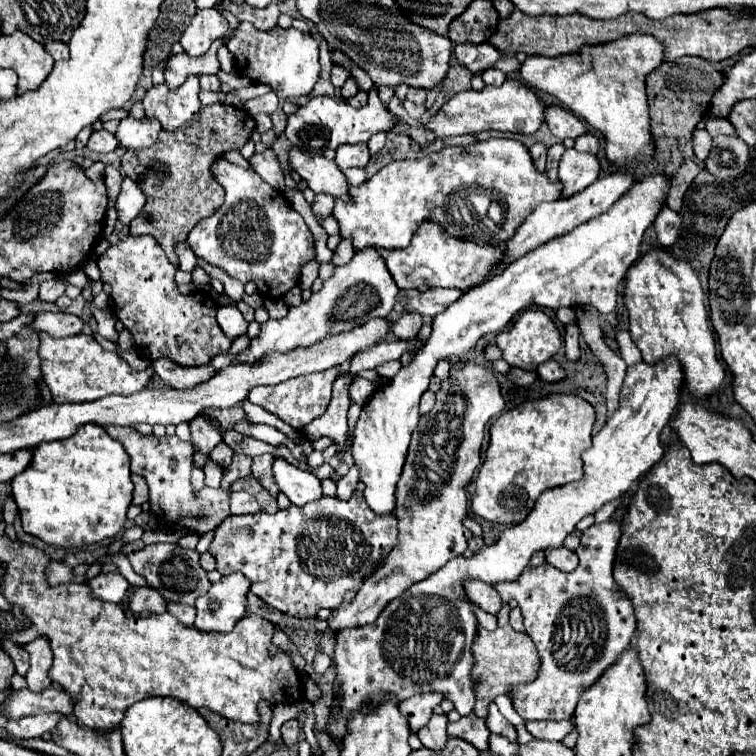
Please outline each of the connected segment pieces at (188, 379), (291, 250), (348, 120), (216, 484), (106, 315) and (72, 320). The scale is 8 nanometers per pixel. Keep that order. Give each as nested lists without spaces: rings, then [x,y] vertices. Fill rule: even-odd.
[[[159,358],[151,362],[151,368],[165,384],[177,390],[193,388],[217,374],[213,366],[177,366],[175,362],[169,362],[169,358]]]
[[[219,158],[213,166],[213,176],[225,188],[225,202],[213,216],[201,220],[189,232],[187,242],[191,250],[225,270],[231,278],[243,284],[255,282],[263,296],[281,298],[297,284],[297,270],[313,256],[311,230],[287,198],[257,174]]]
[[[375,88],[371,90],[371,100],[367,102],[367,106],[363,108],[353,108],[349,102],[345,100],[337,100],[337,98],[331,98],[331,96],[317,96],[317,98],[311,98],[305,106],[301,106],[295,114],[287,116],[287,128],[285,128],[285,136],[289,138],[289,142],[297,148],[303,146],[303,140],[301,136],[305,134],[307,128],[315,126],[319,128],[319,132],[327,138],[325,142],[325,148],[337,148],[341,144],[359,144],[359,142],[367,142],[375,132],[387,132],[391,130],[395,124],[395,120],[391,118],[389,110],[385,108],[385,104],[379,100]]]
[[[209,459],[209,462],[205,465],[204,468],[205,474],[205,484],[211,488],[220,488],[220,484],[224,474],[224,468],[213,462],[213,460]]]
[[[93,306],[93,316],[97,320],[97,330],[103,338],[117,342],[117,330],[115,330],[115,314],[109,310],[97,310]]]
[[[41,312],[31,324],[35,326],[37,332],[47,332],[53,338],[67,338],[81,334],[85,326],[85,322],[79,316],[67,312]]]

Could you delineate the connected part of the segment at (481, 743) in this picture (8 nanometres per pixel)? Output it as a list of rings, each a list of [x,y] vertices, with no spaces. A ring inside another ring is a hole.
[[[475,714],[463,716],[459,722],[449,724],[449,736],[459,736],[463,740],[467,740],[469,744],[473,744],[479,752],[487,752],[489,750],[489,736],[491,730],[487,728],[483,718],[477,718]]]

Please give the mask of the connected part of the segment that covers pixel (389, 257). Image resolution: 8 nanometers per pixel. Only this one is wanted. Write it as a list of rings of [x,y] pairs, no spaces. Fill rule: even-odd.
[[[423,222],[419,230],[415,232],[411,244],[403,250],[385,250],[377,248],[377,252],[387,262],[387,268],[399,288],[419,288],[423,284],[427,286],[441,286],[441,288],[471,288],[481,282],[485,282],[491,274],[491,270],[501,260],[501,250],[495,246],[479,246],[469,240],[453,238],[445,234],[437,224]]]

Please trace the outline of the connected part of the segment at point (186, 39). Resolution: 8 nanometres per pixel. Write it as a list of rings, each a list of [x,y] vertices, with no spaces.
[[[217,8],[197,10],[193,22],[181,36],[181,44],[189,56],[203,56],[209,50],[209,46],[215,40],[227,36],[227,32],[229,32],[229,22]]]

